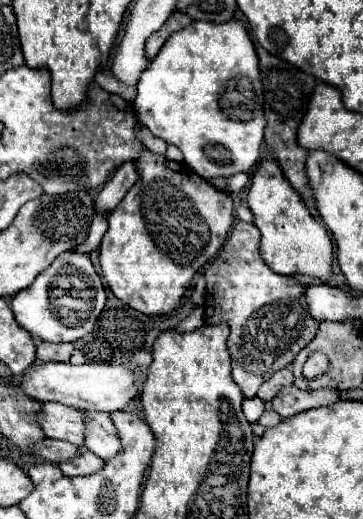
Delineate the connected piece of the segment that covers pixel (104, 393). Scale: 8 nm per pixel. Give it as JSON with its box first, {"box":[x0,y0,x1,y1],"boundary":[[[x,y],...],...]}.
{"box":[20,361,144,413],"boundary":[[[36,361],[22,377],[20,387],[26,391],[28,397],[34,397],[40,403],[56,401],[62,405],[70,405],[76,409],[88,411],[102,411],[112,413],[114,409],[124,409],[140,391],[140,383],[144,381],[142,371],[132,371],[124,365],[106,365],[106,363],[84,363],[72,365],[70,363],[40,363]]]}

